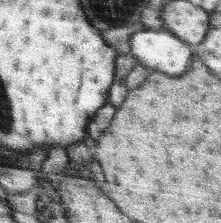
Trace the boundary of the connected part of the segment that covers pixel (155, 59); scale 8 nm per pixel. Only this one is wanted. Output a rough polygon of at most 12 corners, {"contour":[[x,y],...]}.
{"contour":[[144,28],[129,41],[136,62],[184,75],[194,46],[164,28]]}

